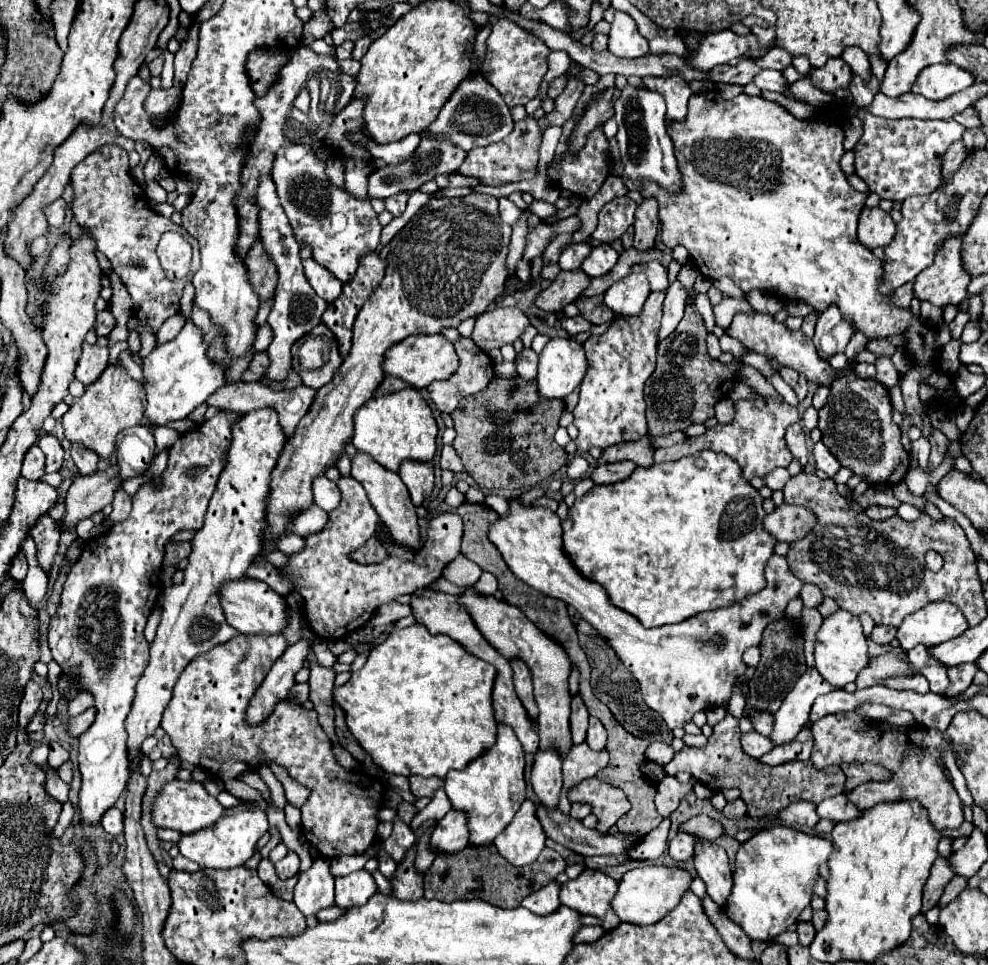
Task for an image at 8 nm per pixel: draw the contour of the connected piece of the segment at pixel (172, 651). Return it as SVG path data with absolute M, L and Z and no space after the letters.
M264 407L246 415L240 415L236 423L232 425L232 447L226 457L226 467L220 475L220 481L216 485L216 493L212 495L208 513L204 517L204 527L196 531L192 539L192 553L190 553L190 563L184 569L184 581L180 585L170 585L164 589L160 595L160 603L164 607L162 619L156 631L156 639L150 643L150 663L146 671L142 673L138 685L136 685L136 697L132 703L132 709L126 717L126 733L128 733L128 759L134 761L134 757L140 753L142 741L160 727L164 709L168 707L172 699L172 689L184 671L184 667L192 661L192 657L202 655L210 651L212 647L230 641L232 637L238 635L236 629L232 629L224 617L222 605L220 605L220 589L224 583L244 579L246 569L250 567L254 555L260 551L260 541L262 541L262 531L266 527L266 495L268 495L268 485L270 485L270 473L276 465L276 459L286 443L286 433L278 421L278 411L272 407Z

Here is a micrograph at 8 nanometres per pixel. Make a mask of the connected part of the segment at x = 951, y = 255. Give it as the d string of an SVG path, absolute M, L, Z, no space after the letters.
M962 235L948 237L944 245L936 251L934 263L918 273L914 281L914 295L926 299L936 307L946 307L948 303L958 305L968 295L970 273L962 261Z

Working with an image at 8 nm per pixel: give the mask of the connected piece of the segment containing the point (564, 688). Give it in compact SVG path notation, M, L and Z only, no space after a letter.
M466 587L464 593L456 595L460 605L468 611L472 621L476 623L482 637L496 647L506 659L518 657L526 661L526 665L532 671L534 681L534 695L538 703L538 723L540 723L540 749L552 747L560 759L566 759L566 755L572 749L572 733L570 733L570 691L568 691L568 677L572 671L572 661L568 659L566 649L552 637L548 637L544 631L540 631L516 605L510 605L506 601L496 599L494 595L482 595L474 591L474 587Z

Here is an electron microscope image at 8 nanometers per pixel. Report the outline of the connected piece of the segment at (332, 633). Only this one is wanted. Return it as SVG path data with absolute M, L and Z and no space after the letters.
M342 477L338 487L342 491L342 501L338 509L328 515L326 527L320 533L306 537L306 549L290 555L290 563L280 569L294 583L294 589L304 597L304 615L308 625L322 639L344 639L348 633L354 633L366 625L380 605L428 587L442 575L444 565L460 555L462 537L460 517L456 513L442 513L430 521L428 539L412 563L388 555L388 559L382 563L360 565L350 559L350 553L360 549L376 533L380 521L360 481L354 477Z

